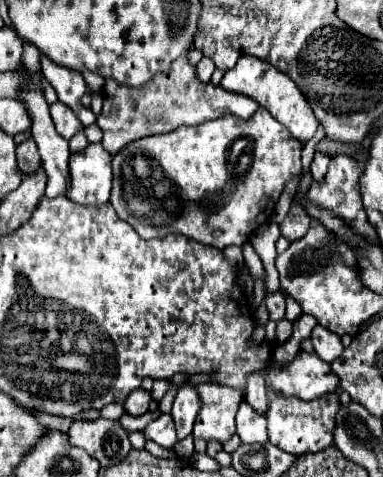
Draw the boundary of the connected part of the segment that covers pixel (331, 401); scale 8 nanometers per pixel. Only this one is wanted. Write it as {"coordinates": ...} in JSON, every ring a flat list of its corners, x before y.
{"coordinates":[[268,393,268,435,270,443,280,447,286,453,292,455,306,455,306,453,318,453,334,445,332,431,336,427,336,409,340,407,340,395,338,393,326,393,312,401,296,399,296,395,280,395,280,393]]}

